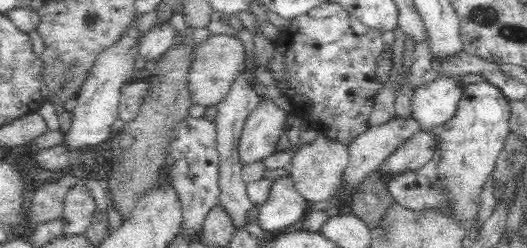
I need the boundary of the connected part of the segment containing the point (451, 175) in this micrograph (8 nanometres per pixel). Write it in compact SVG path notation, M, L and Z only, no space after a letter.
M486 79L476 80L468 84L463 83L462 97L460 97L460 101L458 101L456 113L454 113L446 123L440 123L434 130L436 150L431 160L419 170L398 176L395 180L388 183L392 197L404 207L413 207L414 209L416 209L416 207L426 207L426 205L436 205L440 196L430 190L428 181L436 179L436 175L445 175L447 187L451 190L449 197L451 197L451 203L453 203L455 211L457 211L459 215L470 219L470 222L473 222L473 217L478 209L477 203L482 191L482 185L486 183L488 175L490 175L490 171L492 171L497 161L504 140L511 131L511 127L509 126L511 115L511 103L498 86L490 83L490 81Z

